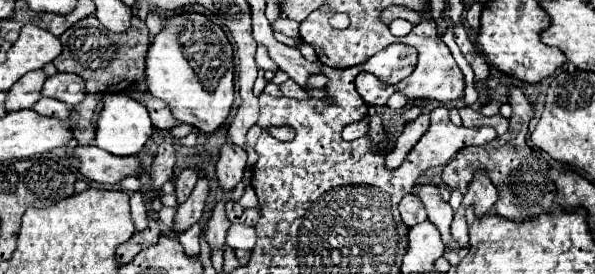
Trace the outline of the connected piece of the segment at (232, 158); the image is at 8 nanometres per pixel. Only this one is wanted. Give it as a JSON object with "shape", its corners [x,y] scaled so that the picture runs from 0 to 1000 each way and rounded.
{"shape":[[[378,529],[375,558],[365,588],[365,661],[368,661],[368,690],[375,697],[392,697],[398,682],[398,668],[408,646],[412,624],[412,595],[415,595],[415,558],[395,529]]]}

